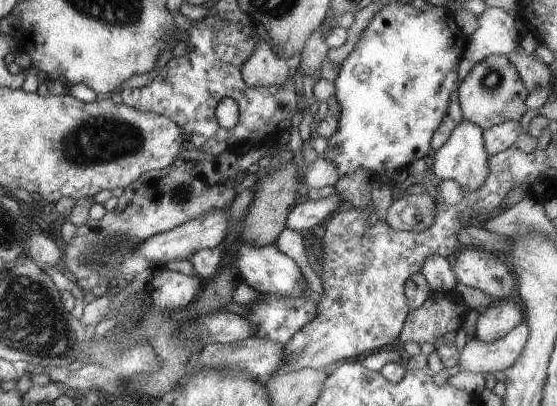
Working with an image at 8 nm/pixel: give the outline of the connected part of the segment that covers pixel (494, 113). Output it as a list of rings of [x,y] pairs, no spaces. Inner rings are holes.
[[[492,54],[478,62],[462,80],[458,88],[463,120],[472,122],[480,128],[490,129],[504,122],[520,122],[527,112],[524,103],[529,96],[520,72],[504,54]]]

